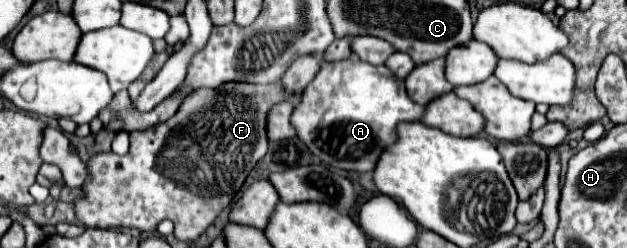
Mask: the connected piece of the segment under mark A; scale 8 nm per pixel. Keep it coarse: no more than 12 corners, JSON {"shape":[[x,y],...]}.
{"shape":[[325,62],[291,122],[325,166],[373,172],[421,120],[387,66]]}

